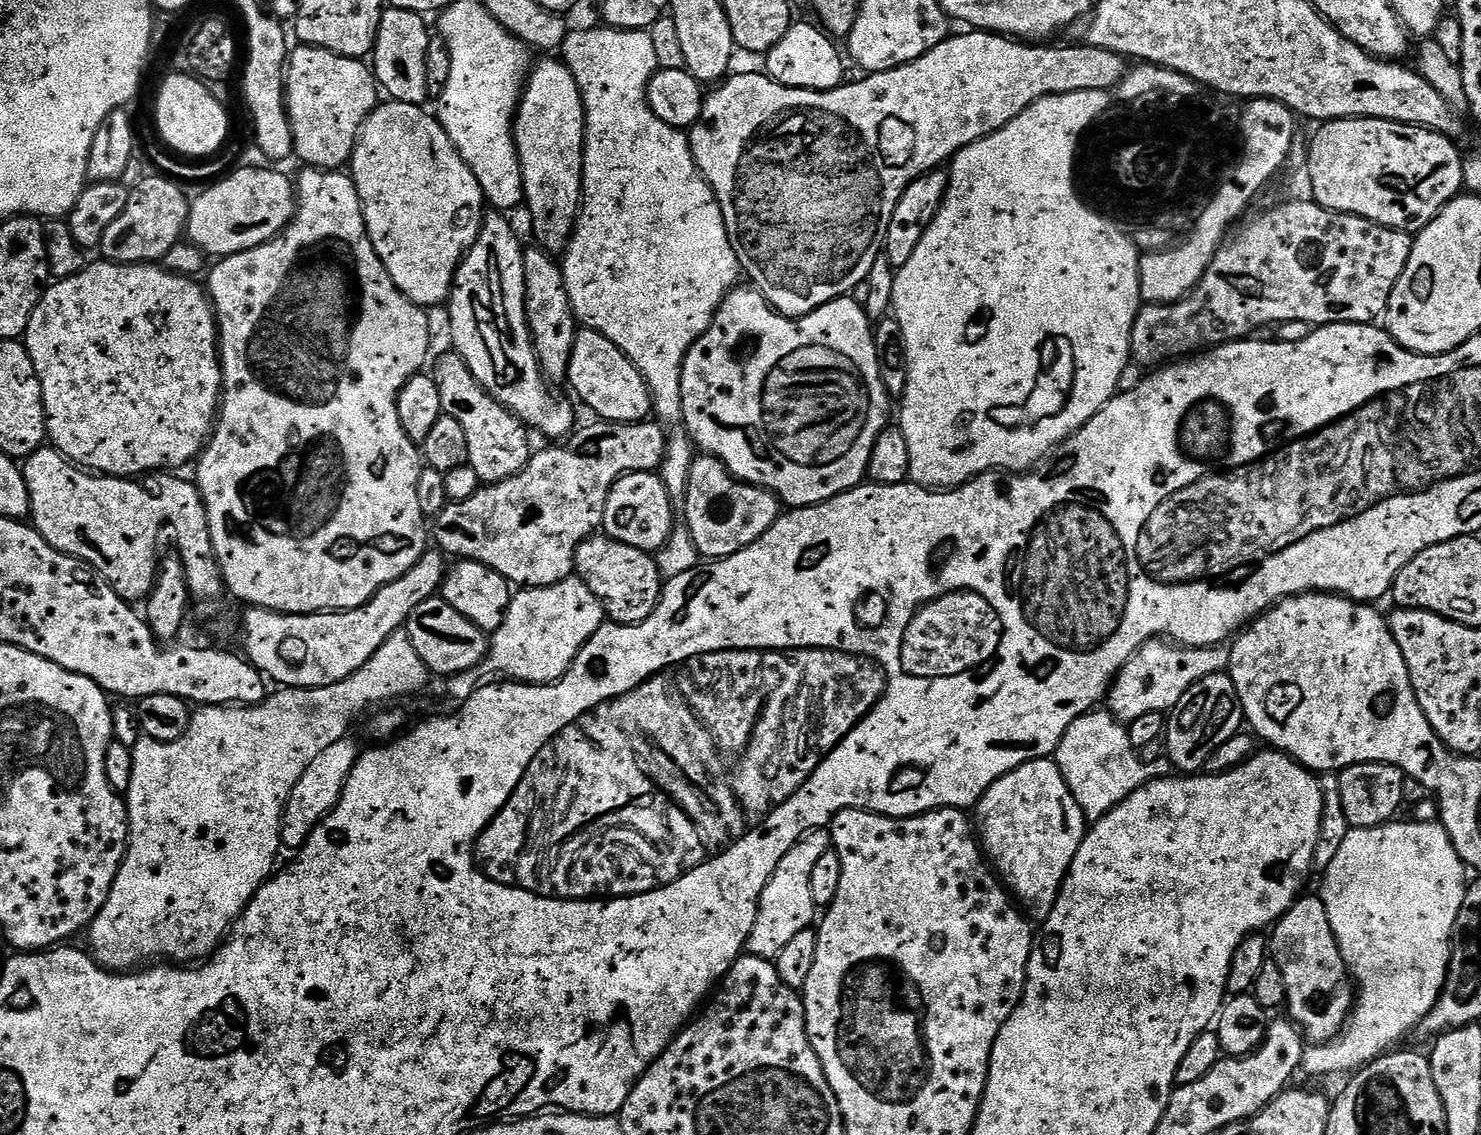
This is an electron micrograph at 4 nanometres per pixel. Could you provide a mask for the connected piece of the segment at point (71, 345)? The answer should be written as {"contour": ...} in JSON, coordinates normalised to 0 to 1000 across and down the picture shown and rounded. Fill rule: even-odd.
{"contour":[[[60,232],[53,241],[44,247],[38,247],[36,254],[34,251],[24,267],[24,272],[22,274],[19,289],[15,297],[15,302],[19,307],[28,340],[30,367],[32,376],[32,387],[34,394],[41,398],[49,409],[68,419],[95,421],[109,414],[122,414],[124,409],[129,410],[138,397],[138,392],[143,383],[146,373],[151,340],[151,330],[149,325],[146,277],[143,274],[143,265],[141,264],[140,256],[136,251],[135,254],[132,251],[133,248],[130,244],[114,240],[107,232],[67,232]]]}

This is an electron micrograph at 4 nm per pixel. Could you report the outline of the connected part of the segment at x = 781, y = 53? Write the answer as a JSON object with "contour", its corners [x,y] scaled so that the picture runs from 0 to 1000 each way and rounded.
{"contour":[[[535,19],[531,30],[517,47],[519,60],[517,65],[523,72],[531,78],[541,78],[548,81],[560,81],[562,78],[567,78],[571,73],[571,50],[564,42],[562,33],[554,26],[550,20],[540,21]]]}

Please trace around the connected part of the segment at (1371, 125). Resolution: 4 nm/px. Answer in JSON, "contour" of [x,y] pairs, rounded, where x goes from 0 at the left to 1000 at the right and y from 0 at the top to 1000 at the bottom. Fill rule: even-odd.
{"contour":[[[898,106],[891,110],[891,113],[885,120],[883,129],[883,144],[882,147],[882,156],[886,161],[885,175],[891,180],[897,187],[911,187],[912,190],[919,190],[925,196],[932,197],[934,201],[943,201],[945,204],[955,206],[959,204],[971,189],[978,181],[980,176],[983,175],[989,168],[989,164],[989,143],[989,138],[986,137],[984,124],[980,123],[978,120],[974,120],[973,116],[967,116],[965,113],[958,113],[954,109],[945,109],[938,106]]]}

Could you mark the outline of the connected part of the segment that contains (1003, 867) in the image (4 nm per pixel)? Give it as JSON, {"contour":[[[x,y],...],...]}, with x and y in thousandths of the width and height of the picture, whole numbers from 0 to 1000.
{"contour":[[[712,669],[696,670],[682,678],[682,682],[674,685],[674,689],[667,693],[658,715],[664,753],[668,759],[673,773],[698,811],[707,811],[714,795],[714,788],[733,732],[732,715],[728,707],[725,707],[725,700],[722,700],[722,693],[720,693],[720,685],[717,685],[717,678],[714,678]]]}

